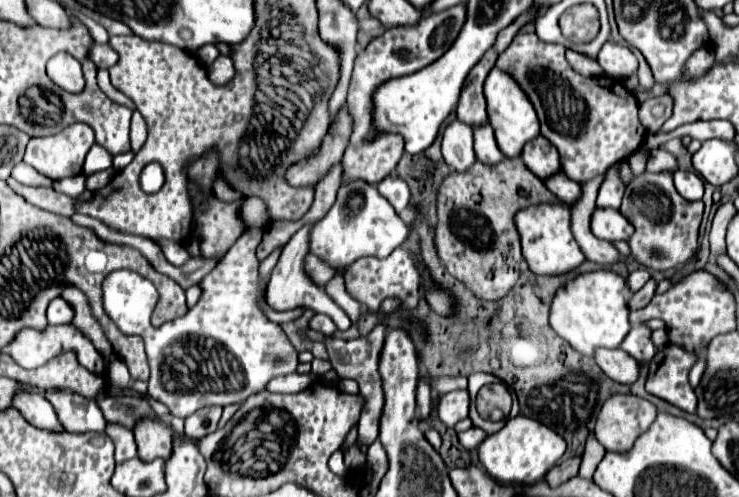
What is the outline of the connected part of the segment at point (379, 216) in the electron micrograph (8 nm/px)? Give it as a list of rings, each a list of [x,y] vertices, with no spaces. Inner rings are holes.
[[[350,180],[338,188],[338,198],[328,214],[312,226],[310,232],[310,252],[332,264],[350,266],[362,256],[388,256],[396,246],[400,246],[408,236],[408,226],[396,214],[392,204],[380,196],[376,186],[364,180]]]

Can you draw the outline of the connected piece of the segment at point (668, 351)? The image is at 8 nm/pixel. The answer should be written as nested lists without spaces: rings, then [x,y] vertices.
[[[676,344],[666,346],[650,364],[646,390],[684,412],[696,412],[696,394],[688,382],[690,368],[698,362],[698,352],[688,352]]]

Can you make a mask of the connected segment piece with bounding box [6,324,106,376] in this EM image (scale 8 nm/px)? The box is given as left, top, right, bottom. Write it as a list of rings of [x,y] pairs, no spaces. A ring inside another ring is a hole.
[[[72,324],[48,326],[44,332],[36,332],[36,330],[28,330],[28,328],[26,328],[26,330],[20,330],[18,336],[16,336],[16,340],[6,346],[6,352],[8,352],[22,368],[38,368],[38,366],[42,366],[44,362],[48,362],[52,356],[56,356],[56,354],[60,354],[60,352],[68,352],[68,350],[76,352],[78,362],[80,362],[84,368],[88,368],[92,374],[98,374],[98,376],[104,374],[104,370],[106,370],[104,358],[102,358],[100,352],[94,348],[94,344],[92,344],[82,332],[78,332]]]

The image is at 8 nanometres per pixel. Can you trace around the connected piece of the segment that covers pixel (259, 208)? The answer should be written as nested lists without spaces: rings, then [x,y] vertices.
[[[246,198],[246,202],[242,204],[240,212],[238,212],[242,224],[248,228],[250,224],[264,224],[266,218],[266,206],[260,198]]]

